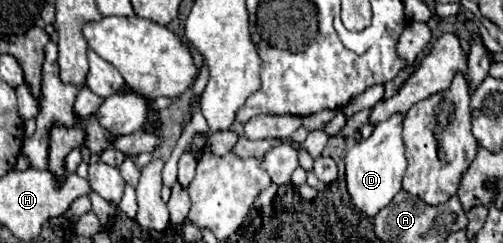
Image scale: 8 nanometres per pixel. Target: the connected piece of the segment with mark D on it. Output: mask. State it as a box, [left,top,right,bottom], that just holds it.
[346,113,406,217]

